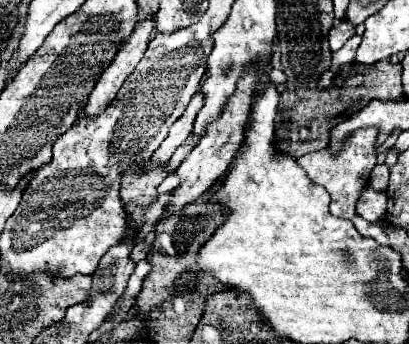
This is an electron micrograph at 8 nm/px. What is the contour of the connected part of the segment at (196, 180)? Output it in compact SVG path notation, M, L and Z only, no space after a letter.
M245 69L245 75L237 81L237 89L229 97L221 117L209 125L209 129L203 135L203 139L199 141L199 145L185 157L181 167L177 167L175 175L183 177L185 181L171 195L169 215L177 213L177 209L183 209L185 203L189 205L189 201L195 201L197 197L201 197L201 193L205 193L229 169L235 153L241 149L241 143L245 139L245 123L247 123L247 117L251 113L251 99L253 99L255 89L257 89L257 73L253 69Z

